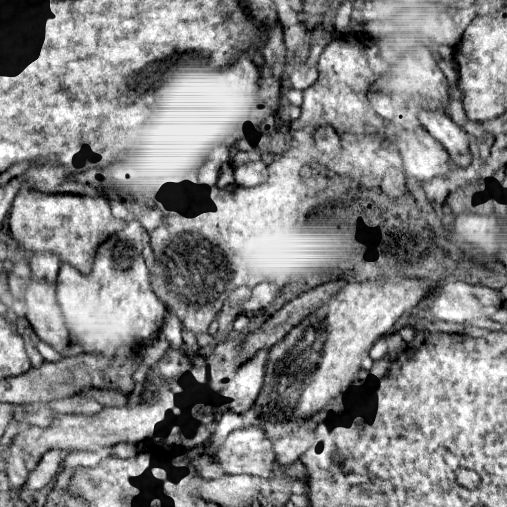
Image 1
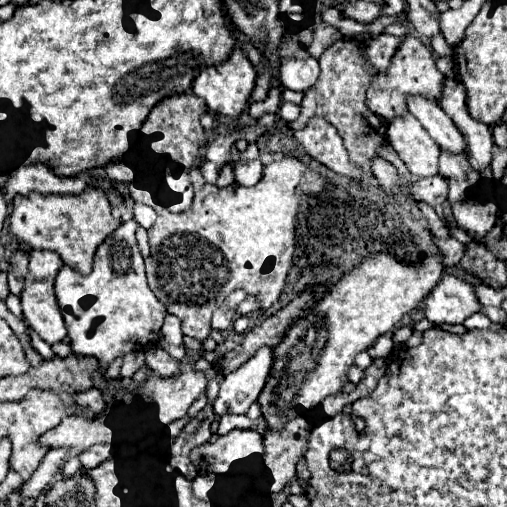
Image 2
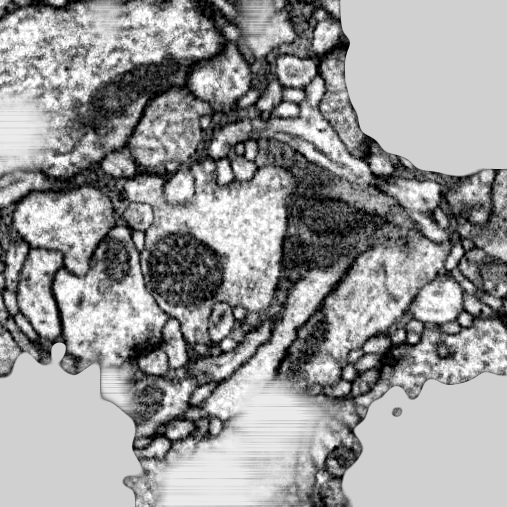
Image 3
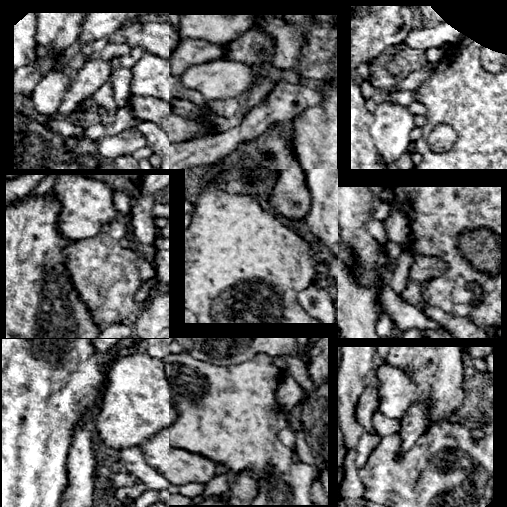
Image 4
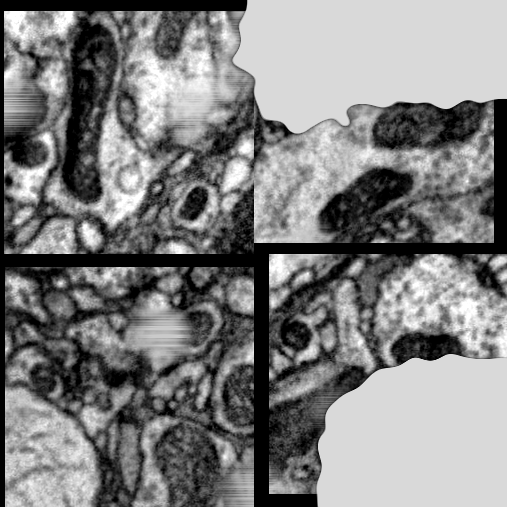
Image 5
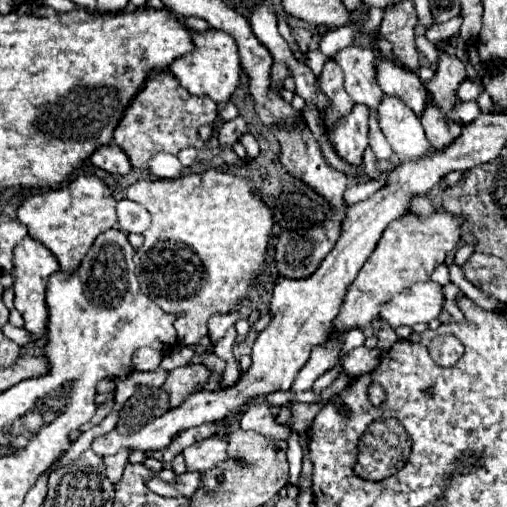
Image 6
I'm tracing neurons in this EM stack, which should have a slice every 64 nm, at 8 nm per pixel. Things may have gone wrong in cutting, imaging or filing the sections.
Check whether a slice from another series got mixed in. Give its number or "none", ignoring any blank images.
5

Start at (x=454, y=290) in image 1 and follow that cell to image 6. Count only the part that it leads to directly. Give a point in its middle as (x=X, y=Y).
(x=417, y=306)

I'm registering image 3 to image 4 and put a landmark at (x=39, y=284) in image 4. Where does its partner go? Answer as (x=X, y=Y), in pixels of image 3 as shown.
(x=126, y=72)

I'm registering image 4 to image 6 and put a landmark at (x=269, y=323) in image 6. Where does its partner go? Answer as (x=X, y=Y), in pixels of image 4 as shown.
(x=337, y=258)

